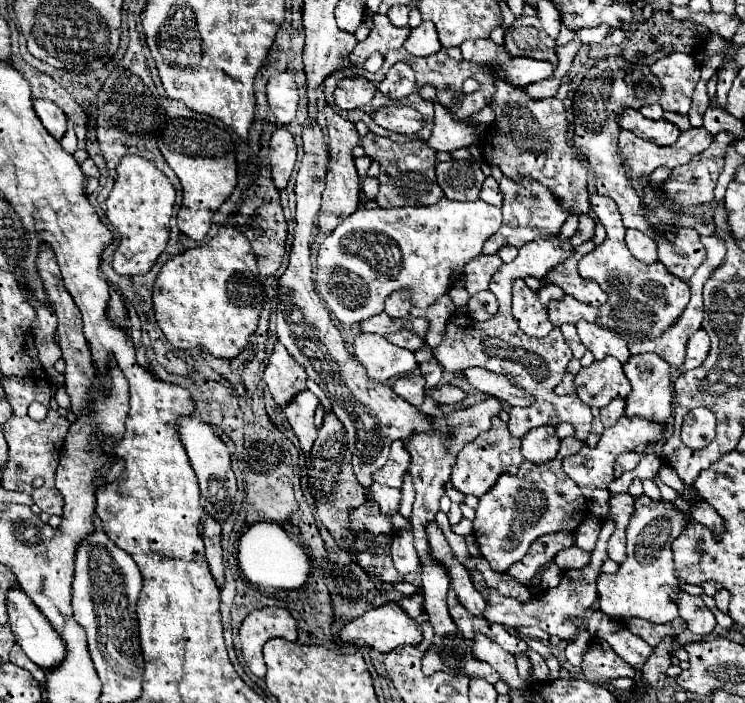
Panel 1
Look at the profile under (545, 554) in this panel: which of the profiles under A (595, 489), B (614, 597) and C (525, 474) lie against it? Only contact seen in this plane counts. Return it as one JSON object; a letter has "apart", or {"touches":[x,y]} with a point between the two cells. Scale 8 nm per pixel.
{"A":"apart","B":"apart","C":{"touches":[533,542]}}

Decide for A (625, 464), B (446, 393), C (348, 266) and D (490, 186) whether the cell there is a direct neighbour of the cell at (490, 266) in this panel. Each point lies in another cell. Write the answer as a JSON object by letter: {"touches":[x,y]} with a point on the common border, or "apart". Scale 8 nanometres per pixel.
{"A":"apart","B":"apart","C":{"touches":[471,259]},"D":"apart"}

